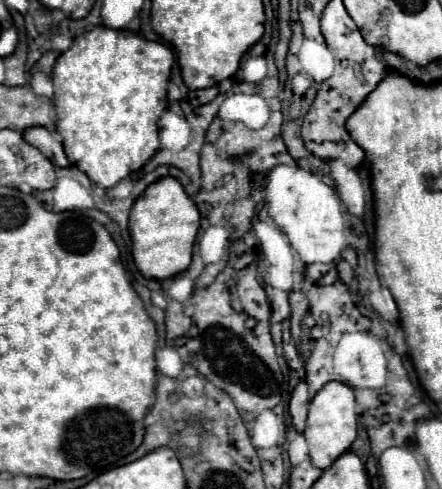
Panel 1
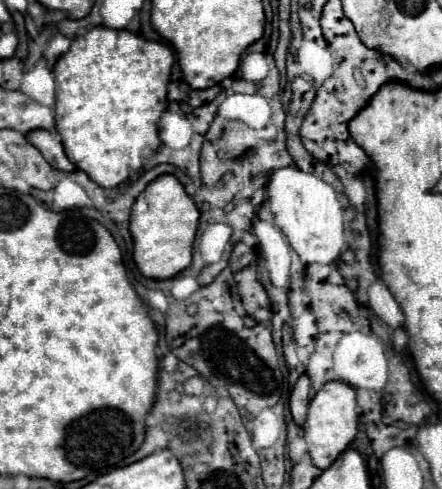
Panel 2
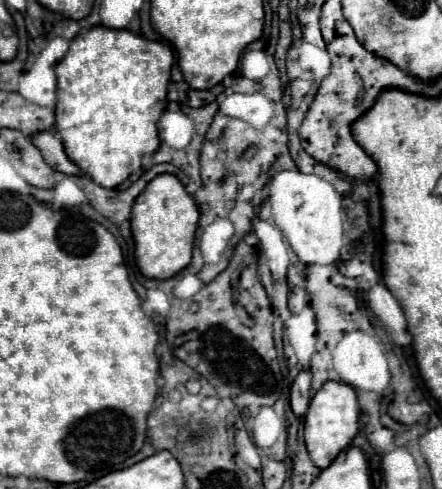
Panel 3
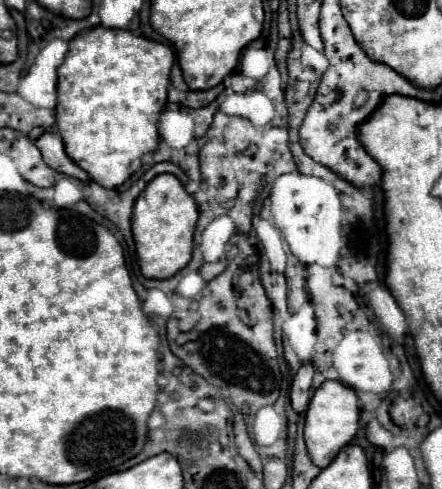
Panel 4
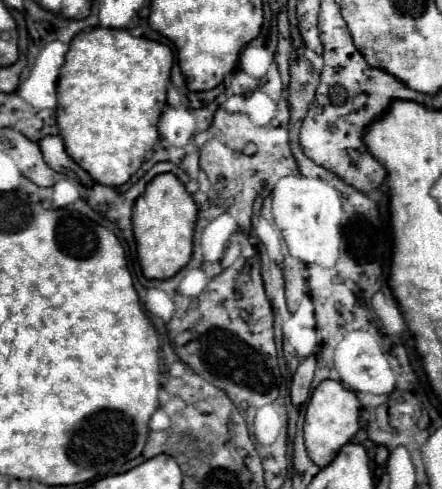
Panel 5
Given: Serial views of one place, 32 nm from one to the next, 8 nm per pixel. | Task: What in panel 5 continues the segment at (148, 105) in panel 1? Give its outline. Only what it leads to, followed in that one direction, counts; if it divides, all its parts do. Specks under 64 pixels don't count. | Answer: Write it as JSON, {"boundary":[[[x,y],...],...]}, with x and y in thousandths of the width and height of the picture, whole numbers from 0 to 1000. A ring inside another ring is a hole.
{"boundary":[[[217,53],[199,65],[181,65],[158,86],[131,164],[127,245],[154,319],[167,323],[167,331],[190,344],[213,372],[235,380],[285,376],[294,360],[317,348],[330,315],[344,311],[348,294],[362,286],[353,254],[367,221],[376,217],[376,180],[394,121],[391,104],[376,90],[308,78],[290,61]]]}

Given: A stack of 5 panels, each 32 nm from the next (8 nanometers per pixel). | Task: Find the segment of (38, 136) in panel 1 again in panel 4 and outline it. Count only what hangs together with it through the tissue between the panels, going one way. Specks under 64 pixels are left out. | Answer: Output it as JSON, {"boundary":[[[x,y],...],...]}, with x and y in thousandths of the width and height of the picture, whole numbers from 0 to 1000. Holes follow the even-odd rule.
{"boundary":[[[104,270],[100,278],[90,278],[90,282],[81,286],[81,299],[90,303],[90,311],[95,311],[95,319],[100,319],[100,331],[104,331],[113,344],[122,344],[127,352],[145,352],[145,356],[167,360],[167,364],[176,364],[176,368],[186,368],[186,372],[199,372],[199,368],[204,368],[199,356],[195,356],[186,344],[176,344],[176,339],[149,319],[140,282],[136,282],[131,274]]]}

